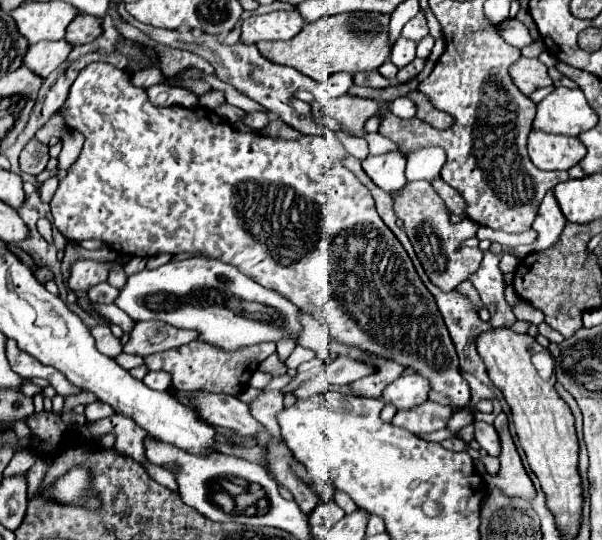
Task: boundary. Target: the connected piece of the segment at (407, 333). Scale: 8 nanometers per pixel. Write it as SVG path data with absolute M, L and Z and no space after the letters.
M91 63L85 69L81 69L79 77L75 79L69 99L61 107L67 125L71 129L77 129L85 135L85 145L77 161L69 167L67 177L59 181L59 187L51 199L51 213L53 213L53 223L55 227L73 241L83 241L83 239L99 239L105 241L113 251L117 253L127 253L127 255L137 255L137 257L153 257L161 253L193 253L201 251L203 257L211 259L221 259L225 263L235 265L241 273L249 275L257 283L261 283L267 289L273 289L287 297L291 303L295 303L301 311L313 315L315 319L323 319L329 327L329 335L333 341L347 343L347 345L357 345L365 351L371 351L375 355L385 355L389 359L395 359L397 363L405 367L417 369L419 375L425 375L425 379L431 381L431 393L429 399L441 405L449 405L453 409L463 409L469 405L469 385L459 373L459 359L455 353L455 347L451 343L449 333L445 331L445 323L441 319L441 313L437 311L437 305L433 303L433 297L429 295L427 287L421 283L419 275L415 273L415 267L411 259L407 257L405 249L397 241L397 237L387 229L387 225L381 221L381 217L375 211L373 197L369 195L367 187L361 187L357 183L357 177L345 169L342 164L347 152L336 137L309 137L303 135L297 141L283 141L283 139L273 139L265 135L257 135L251 131L237 131L231 125L223 123L223 119L205 107L155 107L149 103L145 89L139 89L131 83L131 75L127 71L109 67L109 63Z

